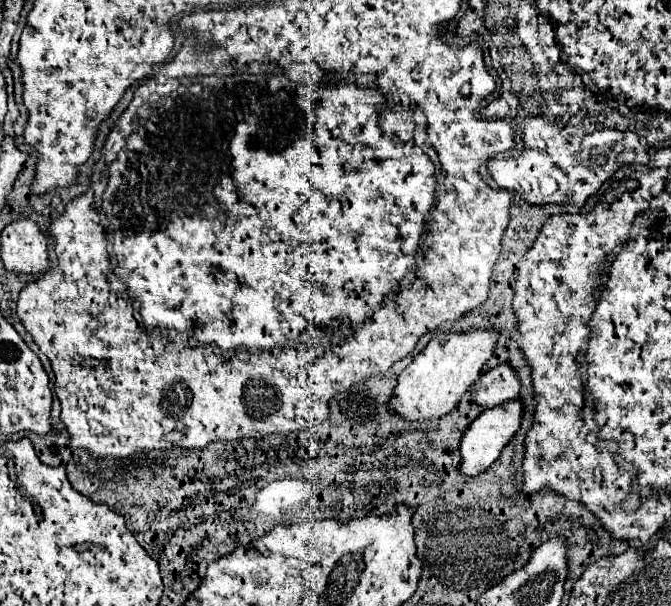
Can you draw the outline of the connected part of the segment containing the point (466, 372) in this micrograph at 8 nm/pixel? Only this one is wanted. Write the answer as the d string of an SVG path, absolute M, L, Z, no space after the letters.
M470 331L470 333L440 333L414 357L414 361L400 373L388 413L404 421L430 421L448 415L460 397L480 377L482 365L490 359L496 343L496 331Z

